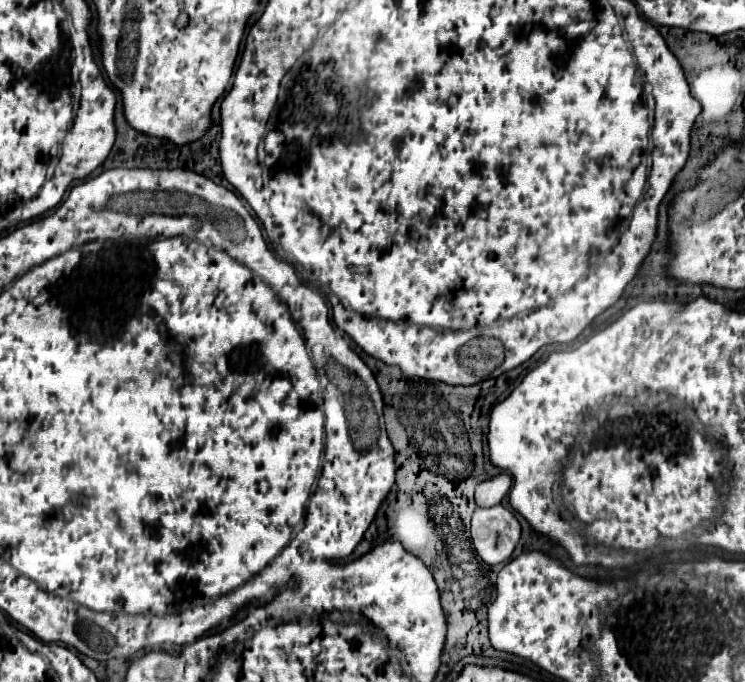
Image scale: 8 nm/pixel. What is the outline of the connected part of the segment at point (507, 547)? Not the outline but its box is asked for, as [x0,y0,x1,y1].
[470,504,520,564]

